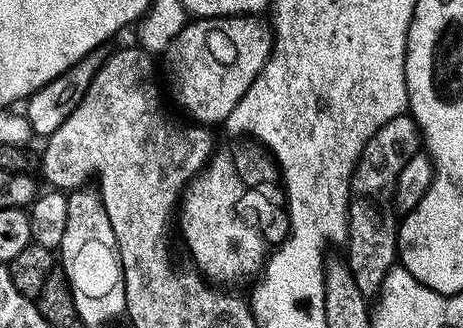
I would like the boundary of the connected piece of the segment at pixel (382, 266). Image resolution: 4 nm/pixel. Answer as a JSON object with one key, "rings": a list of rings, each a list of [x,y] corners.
{"rings":[[[406,115],[387,123],[387,127],[380,129],[375,135],[375,139],[371,139],[371,143],[367,143],[357,164],[349,207],[347,266],[351,275],[354,276],[356,286],[368,299],[376,299],[381,296],[381,288],[387,275],[398,264],[399,217],[396,212],[391,211],[391,206],[393,197],[397,193],[399,175],[403,175],[403,167],[407,167],[407,163],[411,163],[413,156],[422,152],[422,149],[421,129],[412,116]]]}

